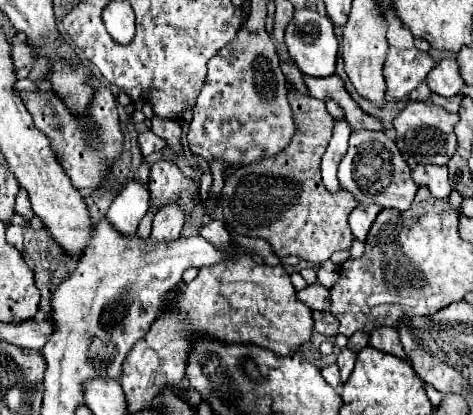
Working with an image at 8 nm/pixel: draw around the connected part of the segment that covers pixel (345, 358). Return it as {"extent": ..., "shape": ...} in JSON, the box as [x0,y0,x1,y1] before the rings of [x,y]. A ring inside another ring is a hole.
{"extent":[336,347,356,381],"shape":[[[348,347],[340,349],[338,361],[336,361],[336,365],[340,369],[340,381],[346,381],[350,377],[350,373],[354,369],[354,361],[356,361],[356,353],[354,351],[350,351]]]}

